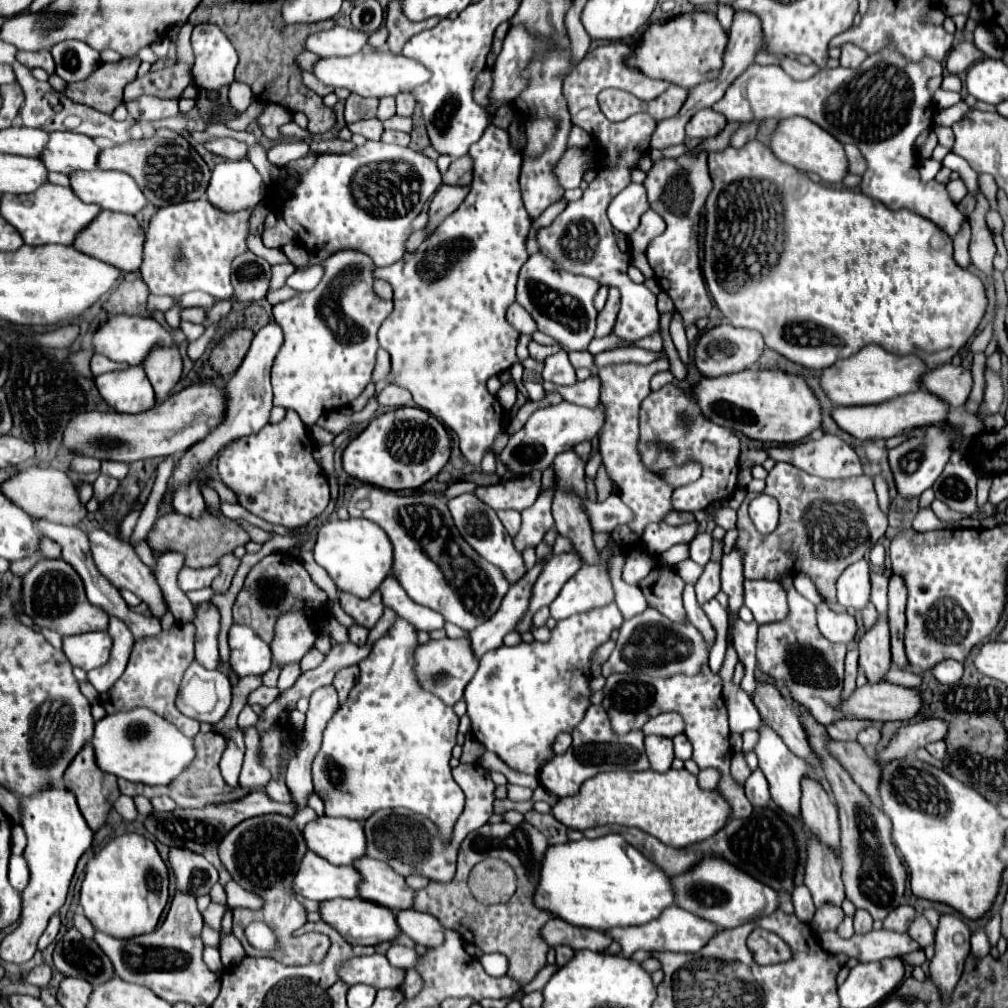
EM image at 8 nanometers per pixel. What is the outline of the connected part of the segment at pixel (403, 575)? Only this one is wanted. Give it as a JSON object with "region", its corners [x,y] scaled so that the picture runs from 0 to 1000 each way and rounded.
{"region":[[[360,480],[350,486],[344,504],[350,514],[364,514],[384,528],[392,548],[390,567],[410,597],[436,607],[461,627],[483,617],[495,605],[497,593],[505,585],[503,575],[495,571],[495,563],[483,560],[455,532],[438,492],[396,492],[370,480]]]}

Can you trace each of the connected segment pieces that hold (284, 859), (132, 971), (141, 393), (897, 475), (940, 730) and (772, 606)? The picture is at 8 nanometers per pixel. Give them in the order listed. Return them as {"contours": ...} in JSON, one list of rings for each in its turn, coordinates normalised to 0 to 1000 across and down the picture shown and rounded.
{"contours":[[[[263,808],[263,810],[241,813],[229,825],[223,827],[215,845],[217,845],[221,859],[231,869],[231,873],[245,883],[255,885],[263,893],[263,899],[259,903],[253,903],[253,905],[243,903],[243,901],[231,903],[231,927],[239,933],[243,944],[247,948],[261,948],[261,942],[251,940],[243,931],[245,917],[249,917],[251,913],[261,913],[271,921],[271,925],[277,933],[277,937],[275,937],[277,942],[273,944],[277,954],[287,956],[287,958],[320,954],[320,950],[324,948],[324,942],[326,942],[326,931],[324,929],[309,927],[309,929],[303,929],[299,933],[289,931],[291,923],[299,921],[305,915],[303,913],[303,901],[293,893],[293,887],[291,887],[291,869],[297,861],[297,853],[305,845],[305,839],[301,837],[301,829],[299,829],[297,821],[293,819],[291,812],[285,812],[279,808]]],[[[174,885],[170,895],[170,903],[160,919],[156,919],[150,927],[134,929],[128,933],[116,933],[102,925],[94,927],[94,935],[112,954],[114,966],[132,976],[146,978],[158,990],[174,996],[205,996],[209,998],[213,988],[217,988],[217,968],[213,968],[201,954],[201,935],[199,935],[201,911],[195,903],[193,889],[188,885]]],[[[140,363],[120,369],[106,369],[94,375],[100,395],[114,407],[124,411],[142,409],[154,403],[154,389]]],[[[924,423],[918,427],[918,435],[904,435],[898,437],[896,440],[892,440],[890,444],[882,446],[882,462],[886,468],[886,476],[890,482],[890,488],[898,494],[910,494],[914,492],[920,484],[926,482],[926,478],[932,474],[932,470],[936,468],[941,450],[943,450],[943,442],[945,442],[945,431],[938,429],[932,423]]],[[[920,712],[902,720],[896,720],[884,738],[870,752],[872,758],[878,758],[888,752],[898,752],[910,742],[918,742],[922,736],[936,734],[939,730],[939,718],[932,712]]],[[[739,575],[739,601],[747,607],[751,619],[763,619],[779,615],[783,609],[781,585],[773,575]]]]}

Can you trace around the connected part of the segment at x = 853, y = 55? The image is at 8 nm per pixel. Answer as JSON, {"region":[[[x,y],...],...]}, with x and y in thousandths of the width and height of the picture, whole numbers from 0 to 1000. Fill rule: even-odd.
{"region":[[[836,44],[834,65],[838,65],[838,67],[852,67],[858,58],[860,58],[860,52],[850,48],[848,44]]]}

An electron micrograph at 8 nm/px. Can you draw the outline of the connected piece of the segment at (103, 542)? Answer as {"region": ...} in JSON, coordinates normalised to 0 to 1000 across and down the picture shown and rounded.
{"region":[[[92,526],[92,528],[88,530],[88,538],[90,538],[92,556],[94,556],[96,563],[98,563],[98,567],[104,569],[104,571],[112,577],[112,581],[130,585],[136,593],[140,593],[140,595],[146,599],[150,611],[162,613],[162,609],[166,607],[166,599],[164,599],[164,595],[162,595],[162,589],[160,589],[160,585],[158,585],[158,579],[156,579],[152,567],[138,556],[138,552],[136,552],[134,546],[130,544],[130,540],[120,538],[116,532],[110,532],[110,530],[104,528],[104,526]]]}

